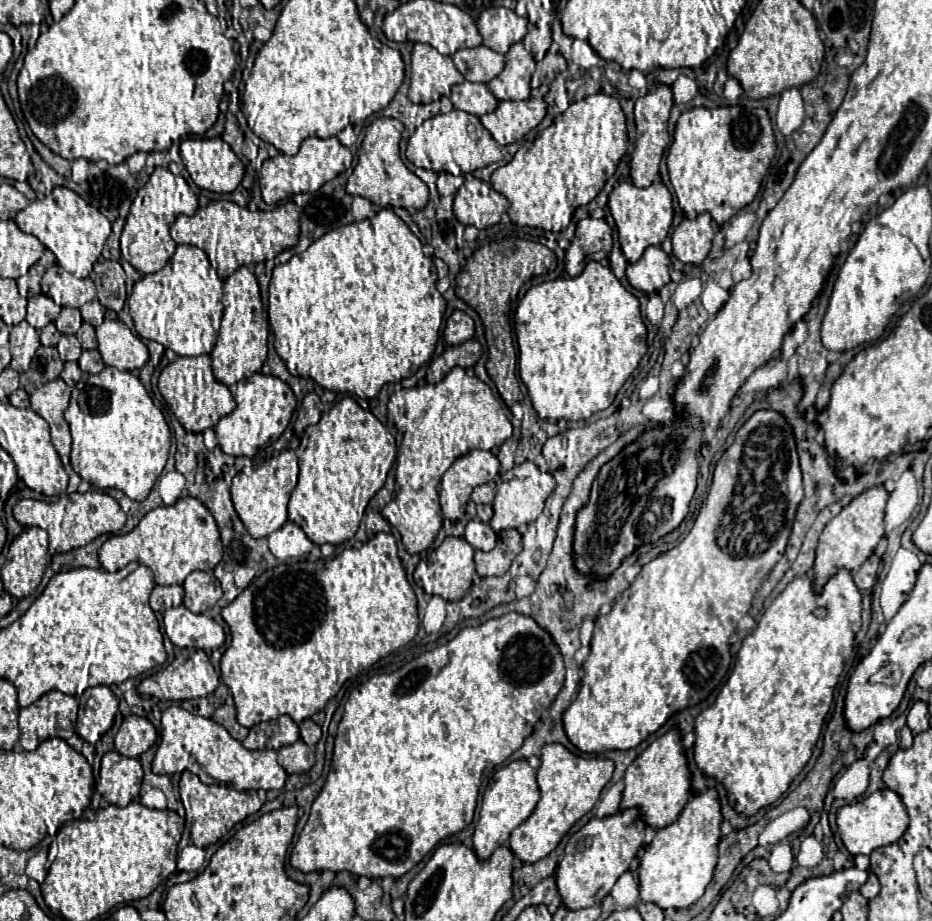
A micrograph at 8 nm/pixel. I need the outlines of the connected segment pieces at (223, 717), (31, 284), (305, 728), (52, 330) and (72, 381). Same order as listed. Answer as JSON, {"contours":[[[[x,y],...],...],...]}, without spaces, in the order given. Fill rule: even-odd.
{"contours":[[[[226,703],[220,705],[220,707],[214,711],[212,719],[214,719],[218,725],[222,725],[236,741],[244,741],[244,739],[246,739],[248,729],[242,727],[242,725],[236,721],[236,707],[234,707],[234,705],[226,705]]],[[[45,251],[40,260],[33,265],[27,274],[14,279],[16,281],[16,287],[18,287],[18,293],[26,299],[26,307],[29,298],[37,296],[41,293],[40,281],[46,269],[52,267],[56,263],[56,257],[52,255],[52,251]]],[[[306,719],[306,721],[302,721],[299,724],[300,728],[300,738],[302,741],[306,741],[306,745],[316,745],[320,740],[320,735],[322,735],[322,731],[320,731],[320,727],[312,721],[312,719]]],[[[54,323],[46,325],[46,327],[44,327],[42,331],[40,331],[40,341],[42,341],[42,345],[48,345],[48,347],[54,347],[58,339],[60,339],[60,333],[58,333],[58,329],[54,327]]],[[[64,363],[64,371],[60,377],[64,379],[64,383],[68,387],[74,387],[80,381],[80,375],[82,375],[82,371],[80,371],[78,363]]]]}

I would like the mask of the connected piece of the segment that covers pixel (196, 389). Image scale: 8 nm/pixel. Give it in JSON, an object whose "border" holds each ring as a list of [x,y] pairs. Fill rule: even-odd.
{"border":[[[210,355],[200,357],[178,357],[174,363],[164,367],[160,373],[158,389],[166,403],[170,405],[172,413],[180,421],[180,425],[188,433],[202,433],[204,429],[214,427],[222,417],[234,411],[234,399],[226,385],[218,383],[212,375],[212,359]]]}

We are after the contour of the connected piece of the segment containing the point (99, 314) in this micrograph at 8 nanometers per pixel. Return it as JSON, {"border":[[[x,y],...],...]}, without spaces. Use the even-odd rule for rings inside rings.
{"border":[[[98,299],[82,305],[80,311],[82,311],[82,319],[94,327],[98,327],[104,321],[104,307],[98,303]]]}

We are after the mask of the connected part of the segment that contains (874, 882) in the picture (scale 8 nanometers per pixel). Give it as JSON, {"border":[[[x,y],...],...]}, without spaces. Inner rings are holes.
{"border":[[[870,871],[870,877],[868,881],[860,887],[860,893],[866,897],[866,899],[874,899],[878,893],[880,893],[880,883],[878,883],[878,877]]]}

